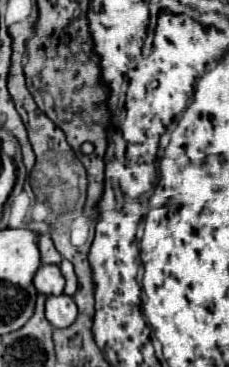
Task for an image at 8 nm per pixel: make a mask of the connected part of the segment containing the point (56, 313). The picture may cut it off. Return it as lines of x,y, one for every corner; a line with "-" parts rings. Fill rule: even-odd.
49,295
45,301
45,317
53,327
69,327
77,317
77,305
67,295

